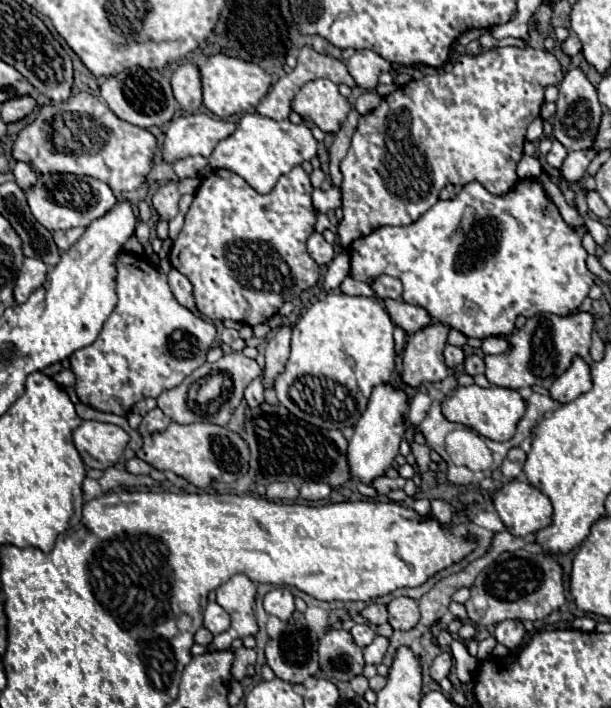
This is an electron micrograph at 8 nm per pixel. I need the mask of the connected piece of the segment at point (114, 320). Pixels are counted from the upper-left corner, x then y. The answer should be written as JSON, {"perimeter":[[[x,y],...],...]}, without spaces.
{"perimeter":[[[122,254],[116,260],[116,294],[118,304],[104,322],[104,328],[94,344],[76,350],[70,356],[70,368],[76,376],[76,394],[78,398],[100,410],[112,412],[118,416],[126,416],[130,408],[144,398],[158,398],[164,390],[176,388],[184,378],[188,378],[196,368],[206,362],[206,354],[216,338],[216,328],[192,314],[186,306],[178,304],[174,294],[170,292],[168,278],[164,272],[152,268],[144,258],[136,254]]]}

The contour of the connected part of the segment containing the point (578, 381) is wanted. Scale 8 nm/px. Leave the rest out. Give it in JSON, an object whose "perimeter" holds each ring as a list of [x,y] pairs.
{"perimeter":[[[574,356],[572,366],[552,384],[550,396],[558,402],[572,402],[580,394],[588,392],[592,388],[592,378],[588,380],[590,364],[582,356]]]}

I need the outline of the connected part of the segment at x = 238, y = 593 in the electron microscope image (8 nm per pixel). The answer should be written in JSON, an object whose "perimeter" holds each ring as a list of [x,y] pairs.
{"perimeter":[[[236,574],[216,590],[216,602],[230,614],[230,628],[222,634],[216,634],[208,644],[208,650],[228,650],[234,638],[254,636],[258,632],[254,616],[254,596],[256,586],[248,576]]]}

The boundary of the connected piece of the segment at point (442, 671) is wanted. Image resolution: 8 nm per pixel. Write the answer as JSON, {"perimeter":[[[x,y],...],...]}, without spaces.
{"perimeter":[[[446,652],[438,654],[438,656],[434,658],[432,666],[430,666],[430,676],[432,676],[432,680],[440,682],[442,678],[446,678],[448,672],[450,672],[450,668],[452,668],[452,656],[446,654]]]}

